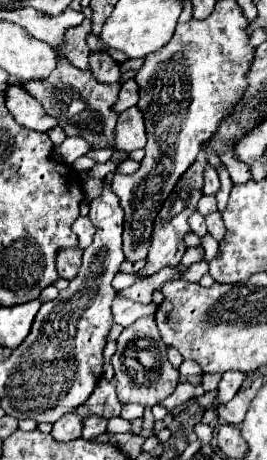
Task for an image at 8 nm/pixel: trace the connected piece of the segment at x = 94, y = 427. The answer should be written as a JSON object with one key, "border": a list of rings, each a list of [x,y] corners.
{"border":[[[90,416],[84,420],[84,430],[82,430],[82,438],[86,440],[94,440],[100,434],[106,432],[106,418],[100,416]]]}

